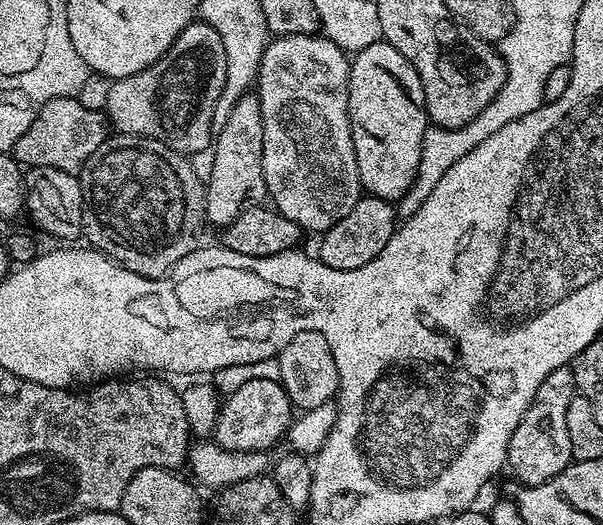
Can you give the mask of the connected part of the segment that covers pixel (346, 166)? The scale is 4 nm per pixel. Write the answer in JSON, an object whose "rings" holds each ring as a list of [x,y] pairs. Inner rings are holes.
{"rings":[[[286,33],[270,40],[255,82],[263,115],[263,179],[268,200],[291,223],[316,235],[339,223],[363,196],[349,126],[350,64],[347,53],[324,35]]]}

